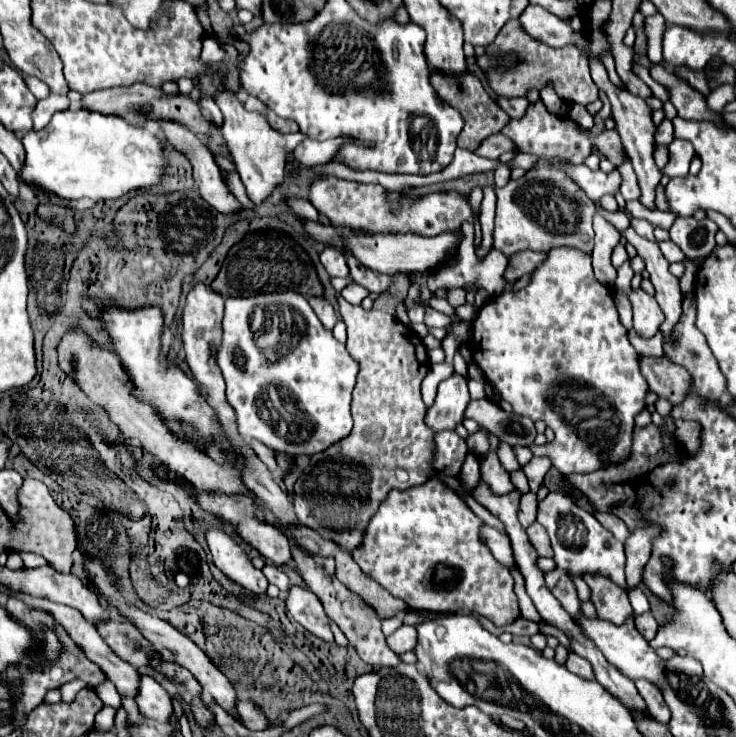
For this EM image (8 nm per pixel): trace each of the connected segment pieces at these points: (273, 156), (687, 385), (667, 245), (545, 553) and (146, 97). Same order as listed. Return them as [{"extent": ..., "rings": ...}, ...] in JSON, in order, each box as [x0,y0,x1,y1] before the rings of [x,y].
[{"extent":[214,91,307,205],"rings":[[[222,91],[222,93],[214,95],[214,101],[224,115],[222,135],[228,141],[228,149],[234,157],[236,169],[242,177],[242,183],[246,185],[250,201],[258,205],[274,191],[276,185],[280,185],[284,181],[286,153],[294,150],[307,137],[300,134],[301,132],[297,132],[298,134],[282,134],[274,131],[262,113],[246,111],[244,103],[230,91]]]},{"extent":[640,357,692,407],"rings":[[[642,357],[640,369],[650,389],[658,397],[668,399],[672,407],[680,405],[692,391],[690,373],[666,357]]]},{"extent":[658,241,684,263],"rings":[[[662,241],[662,243],[658,243],[660,245],[660,249],[662,249],[662,255],[670,261],[670,263],[674,263],[674,261],[684,261],[684,253],[680,251],[680,247],[676,247],[672,241]]]},{"extent":[526,523,552,557],"rings":[[[532,523],[528,529],[526,529],[528,537],[530,537],[530,543],[536,547],[538,555],[540,557],[552,557],[552,547],[550,547],[550,539],[544,531],[544,527],[540,523]]]},{"extent":[82,83,216,135],"rings":[[[136,83],[132,87],[116,87],[116,89],[102,89],[102,91],[94,91],[82,97],[82,107],[90,109],[90,111],[98,111],[98,109],[110,109],[106,113],[110,115],[120,115],[122,119],[126,119],[132,125],[144,125],[146,121],[160,121],[160,119],[172,119],[182,123],[184,127],[188,127],[190,131],[196,131],[196,135],[210,135],[216,127],[214,123],[210,123],[204,115],[202,109],[198,105],[198,101],[190,95],[168,95],[162,89],[156,87],[148,87],[144,83]]]}]

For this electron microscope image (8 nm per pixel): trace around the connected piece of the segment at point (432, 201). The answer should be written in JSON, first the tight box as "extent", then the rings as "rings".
{"extent":[310,175,472,237],"rings":[[[314,175],[310,181],[310,203],[330,219],[332,225],[360,229],[366,227],[370,235],[388,231],[414,231],[424,237],[442,231],[458,231],[462,221],[472,221],[472,209],[466,197],[458,193],[432,193],[418,201],[404,197],[400,203],[390,203],[380,185],[346,181],[334,175]]]}

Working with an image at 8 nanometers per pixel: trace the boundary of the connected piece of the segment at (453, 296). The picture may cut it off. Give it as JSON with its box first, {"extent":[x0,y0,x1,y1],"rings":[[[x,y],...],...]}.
{"extent":[446,289,466,307],"rings":[[[446,289],[446,301],[452,305],[452,307],[458,307],[466,301],[466,291],[464,289]]]}

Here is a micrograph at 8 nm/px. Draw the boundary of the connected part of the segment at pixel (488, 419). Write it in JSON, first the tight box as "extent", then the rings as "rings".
{"extent":[466,399,536,447],"rings":[[[490,399],[472,401],[466,409],[466,417],[478,421],[492,435],[496,435],[502,443],[508,443],[512,447],[516,445],[528,447],[536,437],[532,419],[516,415],[516,413],[506,413]]]}

